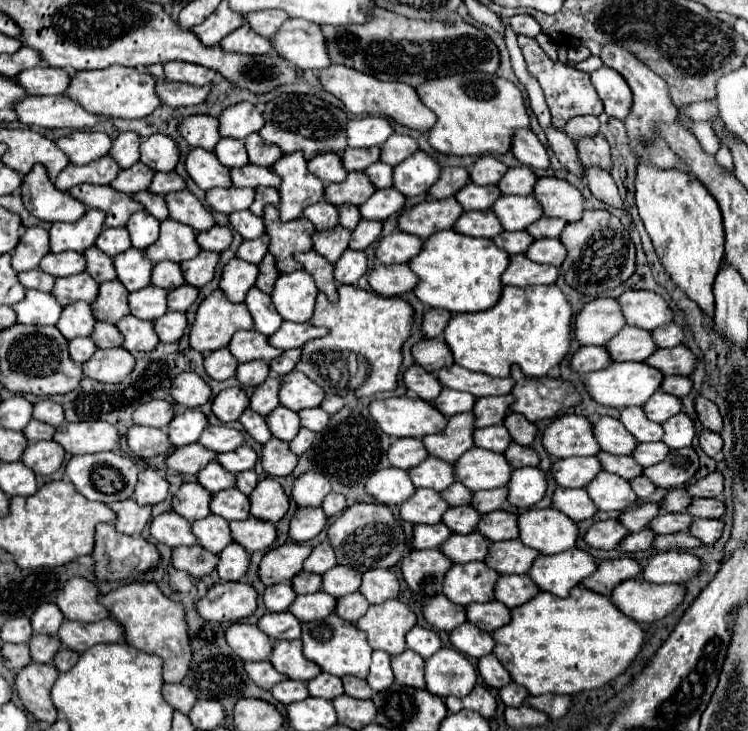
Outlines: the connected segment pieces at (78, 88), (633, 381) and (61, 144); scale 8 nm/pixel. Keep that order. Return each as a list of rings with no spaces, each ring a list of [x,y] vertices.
[[[109,66],[105,70],[87,70],[75,72],[69,90],[65,92],[69,98],[77,100],[85,110],[101,114],[105,118],[143,118],[151,114],[157,106],[161,106],[161,98],[157,96],[155,78],[143,70],[127,68],[127,66]]]
[[[613,362],[611,366],[583,374],[583,386],[587,394],[603,406],[613,406],[613,408],[627,408],[627,406],[641,406],[649,400],[649,396],[659,390],[659,384],[663,380],[663,374],[657,368],[651,368],[643,362]]]
[[[73,132],[57,138],[55,144],[67,154],[71,164],[89,164],[109,152],[111,138],[103,132]]]

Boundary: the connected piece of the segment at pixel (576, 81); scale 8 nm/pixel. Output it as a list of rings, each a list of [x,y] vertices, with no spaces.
[[[539,34],[537,40],[535,38],[529,38],[529,36],[519,36],[519,48],[523,50],[523,56],[525,56],[525,62],[527,62],[527,70],[529,74],[541,84],[543,92],[545,92],[545,100],[547,100],[547,106],[551,110],[551,118],[553,118],[553,126],[557,130],[563,130],[567,120],[573,118],[573,116],[585,116],[585,114],[593,114],[593,116],[599,116],[603,112],[603,106],[601,106],[601,100],[597,98],[597,92],[593,90],[593,84],[591,84],[591,76],[587,72],[581,72],[577,68],[569,68],[565,64],[559,64],[559,56],[557,56],[557,46],[555,42],[547,36],[547,34]]]

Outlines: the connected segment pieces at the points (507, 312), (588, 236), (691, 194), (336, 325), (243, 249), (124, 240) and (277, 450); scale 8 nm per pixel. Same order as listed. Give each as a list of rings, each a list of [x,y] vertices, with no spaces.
[[[505,286],[499,302],[483,312],[455,314],[443,340],[453,352],[455,364],[489,376],[509,376],[511,364],[519,364],[525,376],[541,378],[557,366],[567,350],[571,334],[571,306],[565,294],[555,286]]]
[[[585,210],[579,222],[565,226],[559,240],[567,248],[567,258],[561,264],[565,284],[587,298],[613,290],[635,272],[635,246],[631,236],[621,220],[607,210]]]
[[[647,162],[637,168],[635,200],[655,252],[671,280],[713,318],[713,282],[725,258],[725,230],[717,200],[693,176],[679,170],[657,170]]]
[[[339,286],[337,292],[339,292],[339,300],[335,304],[329,302],[325,294],[317,296],[311,324],[325,326],[329,334],[323,338],[309,340],[301,348],[301,358],[295,368],[303,372],[307,378],[311,378],[315,384],[319,384],[327,394],[347,396],[349,392],[353,392],[355,396],[373,396],[379,392],[395,390],[397,374],[401,366],[401,346],[407,340],[411,332],[411,322],[413,322],[411,306],[401,298],[385,298],[355,286]]]
[[[267,234],[259,236],[259,238],[255,238],[255,240],[243,240],[235,256],[241,258],[241,260],[245,260],[245,262],[259,264],[261,258],[265,256],[265,252],[267,252],[267,244],[269,244]]]
[[[103,228],[95,240],[95,246],[113,258],[131,248],[129,232],[125,228]]]
[[[271,438],[271,440],[263,446],[261,466],[263,466],[263,470],[265,470],[269,476],[289,476],[289,474],[293,472],[293,468],[297,466],[297,456],[289,450],[289,444],[287,444],[287,442],[281,442],[281,440],[277,440],[277,438]]]

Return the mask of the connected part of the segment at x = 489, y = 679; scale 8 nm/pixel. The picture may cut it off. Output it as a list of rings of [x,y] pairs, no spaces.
[[[493,654],[483,656],[479,660],[479,664],[477,664],[477,670],[479,670],[481,678],[485,680],[485,684],[491,686],[491,688],[497,688],[499,690],[501,686],[505,686],[505,684],[511,682],[509,674],[505,672],[505,668],[501,666],[501,662]]]

